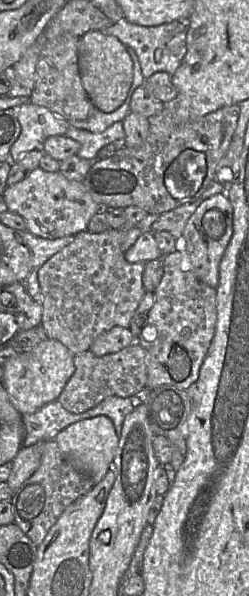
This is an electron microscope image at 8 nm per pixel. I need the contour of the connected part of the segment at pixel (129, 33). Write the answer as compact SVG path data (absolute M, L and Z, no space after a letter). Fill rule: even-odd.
M121 19L101 31L109 36L117 37L125 46L129 46L136 53L142 74L148 79L156 72L166 72L173 75L181 65L186 54L186 31L182 24L189 26L189 19L172 21L159 26L141 26Z

